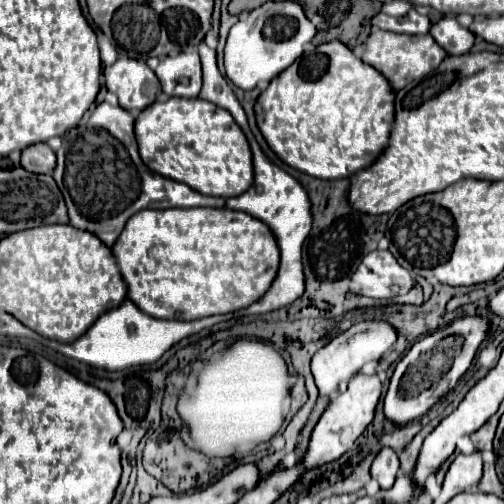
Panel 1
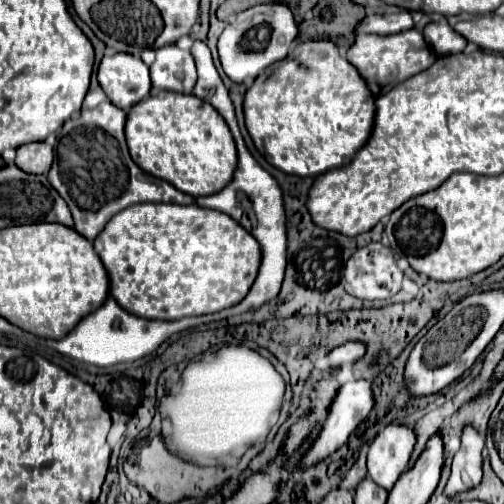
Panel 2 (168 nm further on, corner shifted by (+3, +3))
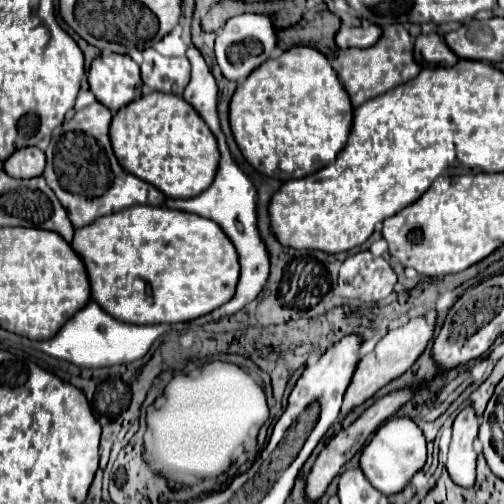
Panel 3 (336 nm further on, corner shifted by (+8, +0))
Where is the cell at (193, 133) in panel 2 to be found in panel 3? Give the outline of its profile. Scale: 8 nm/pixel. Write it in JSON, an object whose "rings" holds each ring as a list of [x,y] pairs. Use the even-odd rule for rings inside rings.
{"rings":[[[152,92],[118,110],[110,122],[110,142],[120,166],[152,184],[168,198],[194,198],[204,192],[218,168],[218,146],[200,114],[176,94]]]}

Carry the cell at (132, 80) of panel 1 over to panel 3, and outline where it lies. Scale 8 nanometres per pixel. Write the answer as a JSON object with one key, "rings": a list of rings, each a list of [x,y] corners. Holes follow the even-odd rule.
{"rings":[[[124,54],[98,56],[90,66],[88,84],[96,100],[112,112],[142,96],[140,68]]]}

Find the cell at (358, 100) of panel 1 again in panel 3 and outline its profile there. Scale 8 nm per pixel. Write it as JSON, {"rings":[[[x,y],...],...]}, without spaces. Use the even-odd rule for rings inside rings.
{"rings":[[[294,46],[278,58],[270,58],[260,64],[260,68],[256,68],[256,72],[252,72],[252,76],[236,88],[230,102],[230,128],[246,162],[256,168],[256,172],[284,182],[310,176],[334,162],[338,152],[346,146],[352,114],[354,110],[350,106],[350,98],[330,62],[314,48]]]}

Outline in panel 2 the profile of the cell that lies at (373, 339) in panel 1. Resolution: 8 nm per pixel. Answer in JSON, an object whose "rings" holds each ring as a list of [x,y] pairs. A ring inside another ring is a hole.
{"rings":[[[347,341],[327,353],[329,367],[339,369],[339,367],[351,365],[351,363],[359,361],[365,355],[365,351],[367,351],[367,345],[363,341]]]}

